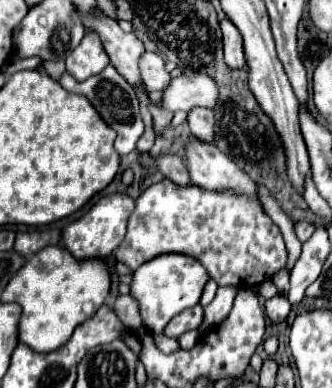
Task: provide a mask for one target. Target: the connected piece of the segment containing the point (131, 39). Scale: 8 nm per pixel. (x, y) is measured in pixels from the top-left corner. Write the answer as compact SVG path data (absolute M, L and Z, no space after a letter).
M82 17L86 31L98 31L104 49L110 57L110 63L118 69L118 73L132 85L142 85L138 61L144 55L144 43L134 33L124 33L118 23L110 17L102 19L86 19Z

